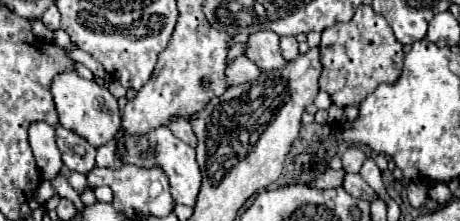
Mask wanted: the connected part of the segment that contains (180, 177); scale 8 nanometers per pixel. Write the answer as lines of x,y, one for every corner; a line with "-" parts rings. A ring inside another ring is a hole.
156,127
150,129
144,135
126,135
122,131
118,131
114,135
114,139
110,139
106,145
98,147
98,155
96,155
96,167
108,167
108,169
120,169
122,165
136,165
142,169
152,169
152,167
160,167
168,181
170,181
170,191
176,203
184,203
184,205
194,205
196,203
196,195
202,183
202,175
200,169
196,165
196,151
178,141
178,137
172,135
172,131
168,127
-
120,145
124,147
124,151
120,151

